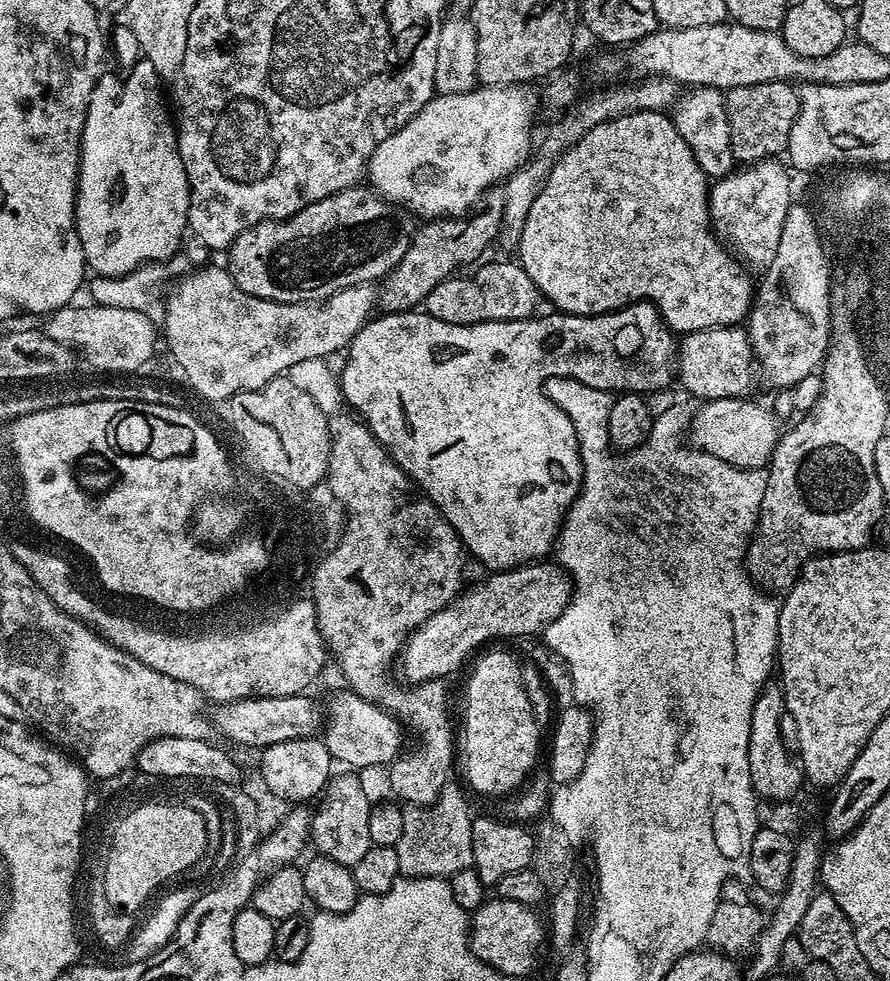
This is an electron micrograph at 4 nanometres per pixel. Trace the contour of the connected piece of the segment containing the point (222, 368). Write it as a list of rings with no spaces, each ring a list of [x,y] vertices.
[[[223,267],[204,268],[178,281],[176,289],[169,296],[167,293],[162,336],[168,339],[168,348],[177,366],[184,371],[189,386],[204,400],[228,402],[240,392],[253,392],[283,377],[291,368],[298,366],[298,362],[320,362],[323,356],[331,352],[343,353],[358,330],[362,330],[368,323],[373,315],[372,307],[375,309],[377,304],[378,288],[372,282],[338,290],[323,302],[279,304],[246,294]]]

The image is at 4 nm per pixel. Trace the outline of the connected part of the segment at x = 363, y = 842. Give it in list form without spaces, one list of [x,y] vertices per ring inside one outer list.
[[[344,770],[344,773],[333,775],[328,782],[328,787],[322,793],[322,799],[319,801],[320,809],[312,812],[312,830],[310,833],[311,847],[316,847],[315,851],[321,856],[330,858],[339,864],[349,866],[357,864],[362,857],[366,855],[366,850],[372,848],[370,842],[370,810],[372,804],[368,796],[364,793],[364,784],[359,780],[357,773],[352,770]]]

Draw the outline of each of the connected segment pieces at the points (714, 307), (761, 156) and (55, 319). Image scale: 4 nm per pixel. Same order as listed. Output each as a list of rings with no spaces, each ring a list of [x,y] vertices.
[[[630,112],[616,120],[607,120],[591,128],[577,144],[571,144],[550,170],[548,181],[542,186],[538,198],[534,198],[534,206],[530,206],[530,214],[526,214],[526,226],[522,230],[518,263],[524,267],[526,274],[534,282],[541,297],[553,304],[553,309],[572,316],[598,316],[604,313],[624,309],[637,301],[647,301],[659,309],[665,324],[676,334],[701,332],[707,328],[726,328],[736,326],[747,317],[750,301],[754,296],[754,284],[744,277],[745,265],[735,255],[727,252],[713,229],[709,215],[709,177],[704,175],[698,166],[686,138],[678,134],[671,115],[664,112]]]
[[[786,80],[758,82],[754,86],[738,86],[737,88],[727,89],[724,105],[730,122],[733,161],[747,166],[762,160],[779,157],[787,149],[790,130],[794,130],[794,122],[800,113],[800,93]]]
[[[100,304],[65,306],[47,317],[48,336],[86,358],[94,368],[113,374],[132,374],[150,359],[158,340],[158,326],[146,314],[125,307],[102,307]]]

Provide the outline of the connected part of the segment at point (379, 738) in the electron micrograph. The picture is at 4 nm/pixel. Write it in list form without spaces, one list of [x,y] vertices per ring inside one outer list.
[[[343,690],[332,701],[326,704],[326,715],[322,720],[322,739],[325,746],[328,747],[328,753],[332,755],[333,761],[340,760],[352,770],[361,770],[360,768],[376,768],[379,764],[384,766],[391,765],[392,761],[401,755],[400,747],[404,744],[405,733],[402,731],[402,725],[399,720],[390,712],[371,704],[368,700],[363,700],[351,690]]]

